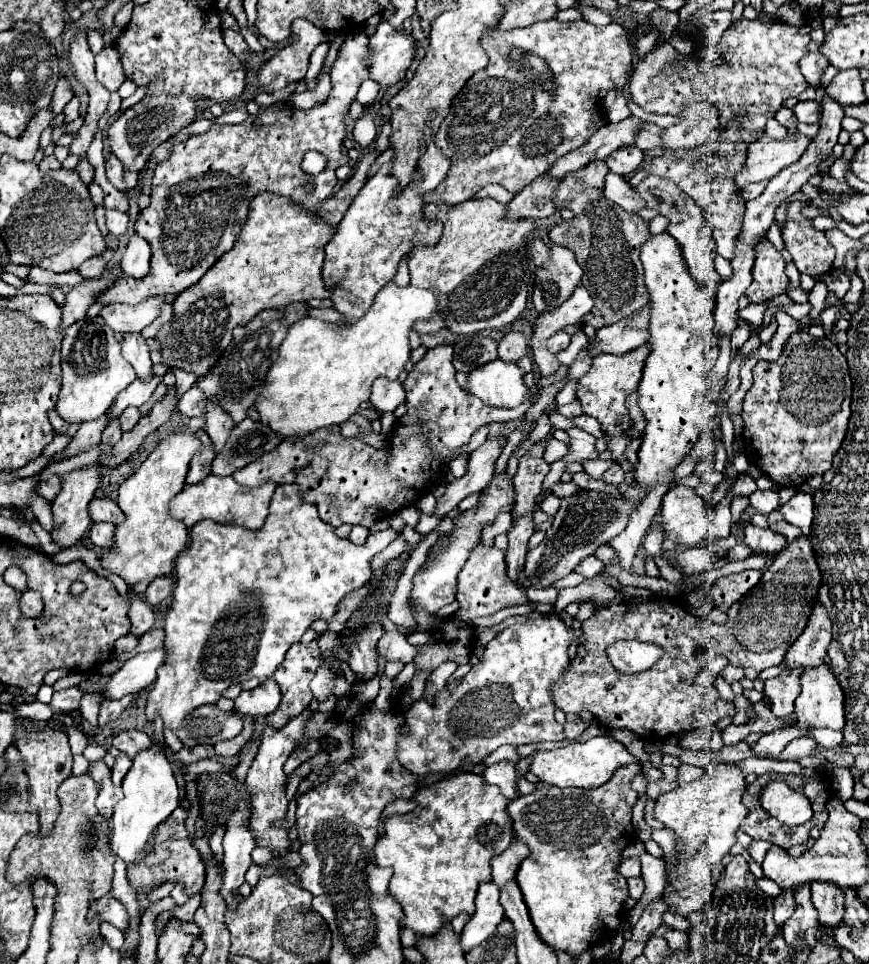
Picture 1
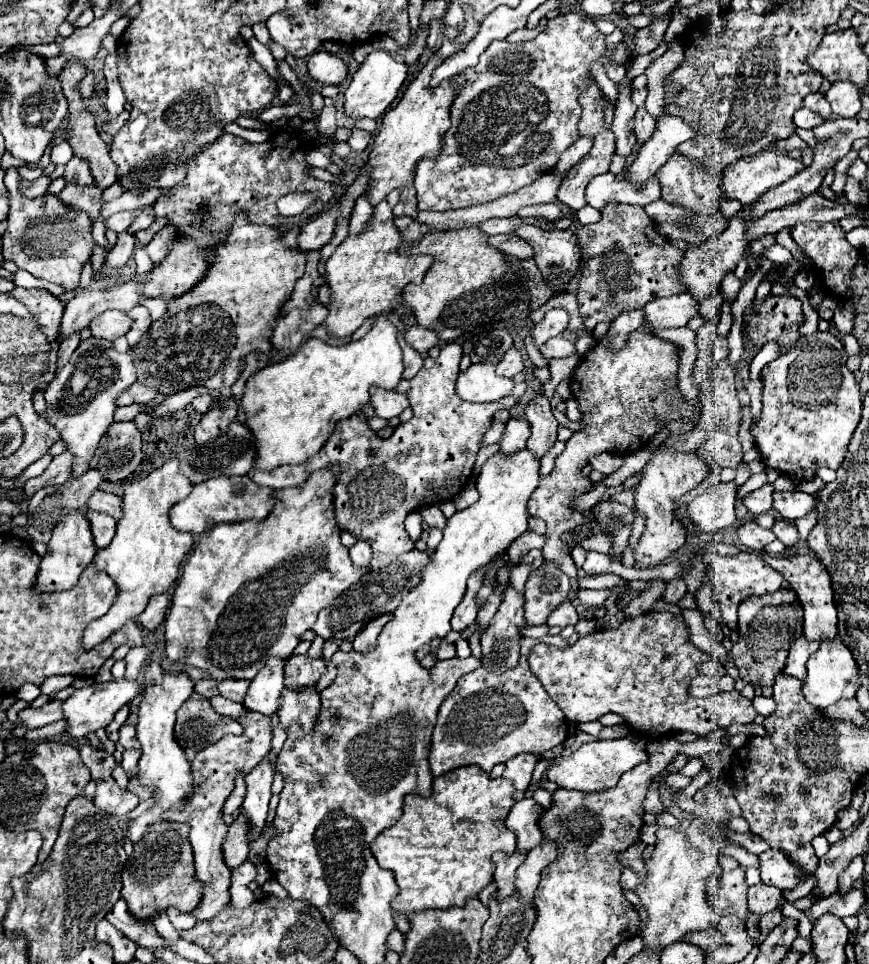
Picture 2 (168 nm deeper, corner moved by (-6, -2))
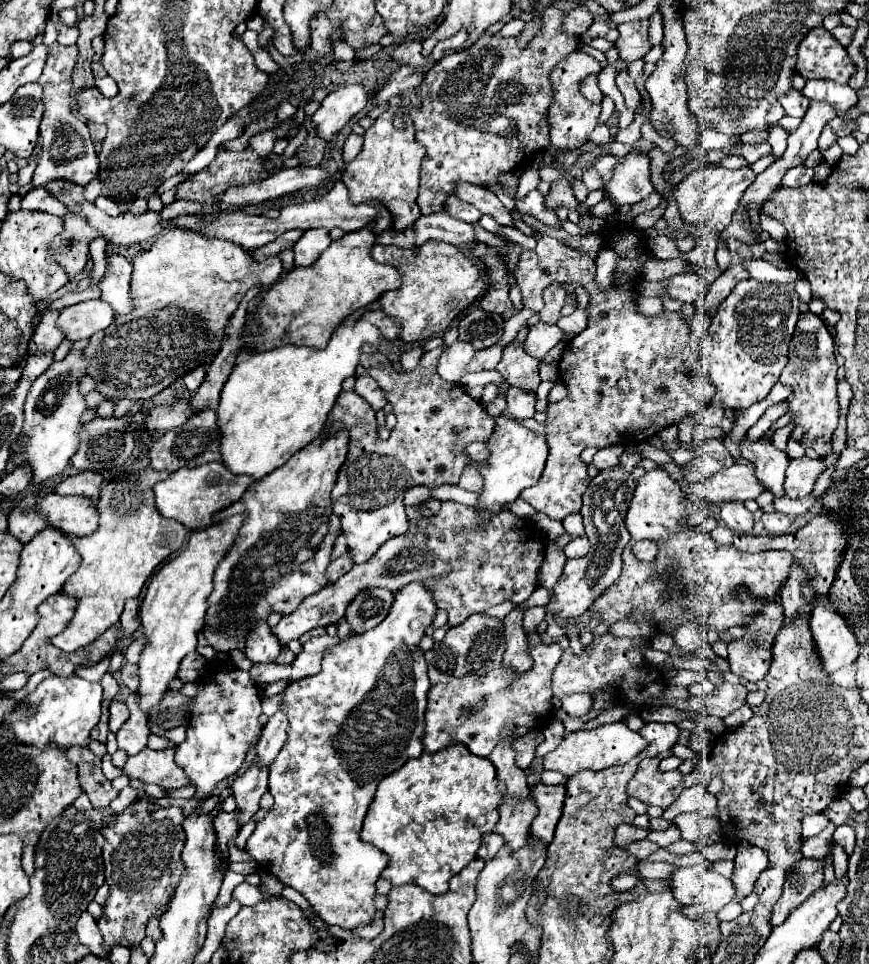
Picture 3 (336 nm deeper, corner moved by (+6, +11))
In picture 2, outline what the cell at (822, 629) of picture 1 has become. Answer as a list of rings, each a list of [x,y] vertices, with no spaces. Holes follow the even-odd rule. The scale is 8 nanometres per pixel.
[[[766,552],[760,554],[762,560],[772,566],[776,572],[780,572],[786,582],[792,586],[792,590],[796,592],[802,610],[804,610],[804,636],[808,640],[832,640],[838,634],[836,628],[836,606],[834,606],[834,590],[832,590],[832,582],[830,576],[826,572],[826,568],[822,566],[822,562],[814,556],[814,554],[794,554],[790,558],[786,556],[770,556]]]

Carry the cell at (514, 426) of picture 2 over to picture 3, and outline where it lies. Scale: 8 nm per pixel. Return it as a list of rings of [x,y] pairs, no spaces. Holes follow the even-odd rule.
[[[510,387],[508,389],[508,407],[506,407],[506,413],[510,413],[516,421],[524,421],[524,419],[530,419],[534,417],[534,403],[536,403],[536,395],[532,393],[526,393],[526,391],[520,391],[516,387]]]

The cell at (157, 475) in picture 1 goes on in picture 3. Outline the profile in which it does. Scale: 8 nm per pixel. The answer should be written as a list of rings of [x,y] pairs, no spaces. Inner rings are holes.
[[[146,467],[136,475],[128,475],[122,481],[102,483],[98,509],[100,525],[92,535],[76,537],[74,547],[82,557],[82,563],[74,575],[64,583],[64,593],[78,599],[76,613],[68,627],[52,639],[52,645],[70,653],[92,643],[108,627],[116,625],[126,599],[138,597],[144,583],[172,553],[180,551],[186,539],[186,527],[176,519],[166,519],[154,505],[152,487],[158,481],[168,479],[170,473]]]

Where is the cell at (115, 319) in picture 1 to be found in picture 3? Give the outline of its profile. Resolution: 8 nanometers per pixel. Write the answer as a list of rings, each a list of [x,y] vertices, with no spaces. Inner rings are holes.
[[[92,299],[66,307],[58,317],[58,327],[64,331],[68,339],[78,341],[108,329],[112,321],[114,321],[112,307],[100,299]]]

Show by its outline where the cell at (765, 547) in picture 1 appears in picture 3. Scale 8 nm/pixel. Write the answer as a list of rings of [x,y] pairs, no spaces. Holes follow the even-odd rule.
[[[724,503],[720,517],[722,517],[722,523],[738,535],[750,533],[754,527],[754,517],[744,507],[744,503]]]

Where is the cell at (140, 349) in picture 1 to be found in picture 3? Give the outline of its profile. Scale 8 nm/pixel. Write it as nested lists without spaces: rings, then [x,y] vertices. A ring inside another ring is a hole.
[[[108,255],[108,263],[110,269],[100,285],[102,301],[110,303],[116,315],[128,315],[132,311],[132,293],[130,293],[132,265],[122,255]]]

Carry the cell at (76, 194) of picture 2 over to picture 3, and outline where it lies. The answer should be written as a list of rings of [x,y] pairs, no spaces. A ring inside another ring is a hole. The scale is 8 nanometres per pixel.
[[[38,187],[36,191],[28,191],[26,197],[22,199],[22,209],[38,209],[38,211],[48,211],[54,215],[68,215],[68,209],[64,207],[64,203],[56,203],[56,199],[52,199],[48,195],[46,187]]]

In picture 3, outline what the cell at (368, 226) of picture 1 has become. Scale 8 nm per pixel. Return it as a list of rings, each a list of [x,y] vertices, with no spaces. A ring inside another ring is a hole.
[[[364,227],[354,233],[346,233],[342,239],[332,241],[326,251],[320,253],[312,267],[292,269],[286,277],[276,281],[272,289],[264,295],[256,311],[252,325],[252,339],[256,351],[274,349],[286,343],[308,345],[308,347],[326,347],[334,329],[356,309],[364,309],[370,303],[378,301],[382,293],[400,287],[400,271],[376,263],[372,259],[376,235],[372,227]],[[260,323],[260,333],[256,327]]]

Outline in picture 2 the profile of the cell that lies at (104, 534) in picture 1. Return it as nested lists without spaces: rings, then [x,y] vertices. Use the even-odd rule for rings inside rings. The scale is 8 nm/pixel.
[[[86,510],[84,516],[86,516],[88,522],[90,522],[90,530],[92,530],[96,548],[104,548],[104,546],[114,538],[116,520],[114,520],[112,516],[104,514],[104,512],[92,512],[92,510]]]

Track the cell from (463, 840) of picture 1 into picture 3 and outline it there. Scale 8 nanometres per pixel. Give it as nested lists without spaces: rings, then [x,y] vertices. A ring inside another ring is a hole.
[[[450,745],[438,753],[424,751],[422,757],[408,759],[398,771],[380,781],[376,797],[364,819],[360,839],[372,843],[390,857],[382,877],[392,885],[416,883],[432,895],[444,895],[448,891],[450,877],[460,873],[476,857],[482,835],[492,833],[502,799],[504,795],[498,791],[496,769],[488,759],[472,755],[464,745]]]

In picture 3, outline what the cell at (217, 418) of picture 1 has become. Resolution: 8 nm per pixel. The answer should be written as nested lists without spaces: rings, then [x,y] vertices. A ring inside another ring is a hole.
[[[180,227],[164,229],[152,249],[136,255],[132,265],[130,287],[134,311],[124,317],[118,315],[108,329],[92,335],[90,345],[84,349],[90,357],[88,373],[100,381],[98,391],[106,399],[150,399],[188,371],[194,371],[200,365],[210,365],[222,347],[230,317],[238,309],[246,291],[252,287],[270,287],[282,275],[282,261],[278,255],[256,261],[250,251],[228,239],[216,239]]]

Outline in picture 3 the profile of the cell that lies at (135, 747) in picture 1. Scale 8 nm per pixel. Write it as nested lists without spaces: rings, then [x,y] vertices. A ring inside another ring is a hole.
[[[112,701],[112,705],[110,705],[110,731],[116,733],[128,721],[128,717],[130,717],[130,713],[128,713],[126,703]]]

